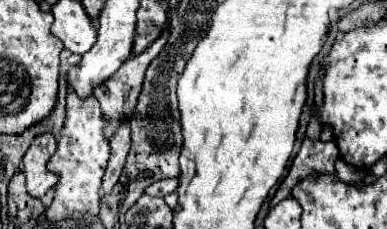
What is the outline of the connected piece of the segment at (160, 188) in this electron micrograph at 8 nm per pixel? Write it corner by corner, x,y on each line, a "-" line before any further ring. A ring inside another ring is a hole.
173,178
173,180
159,180
159,182
151,184
151,186
147,188
147,192
145,192
145,194
149,194
149,196
159,196
159,198
165,198
167,194
175,192
175,190
177,190
177,186
179,186
179,180
177,180
177,178

